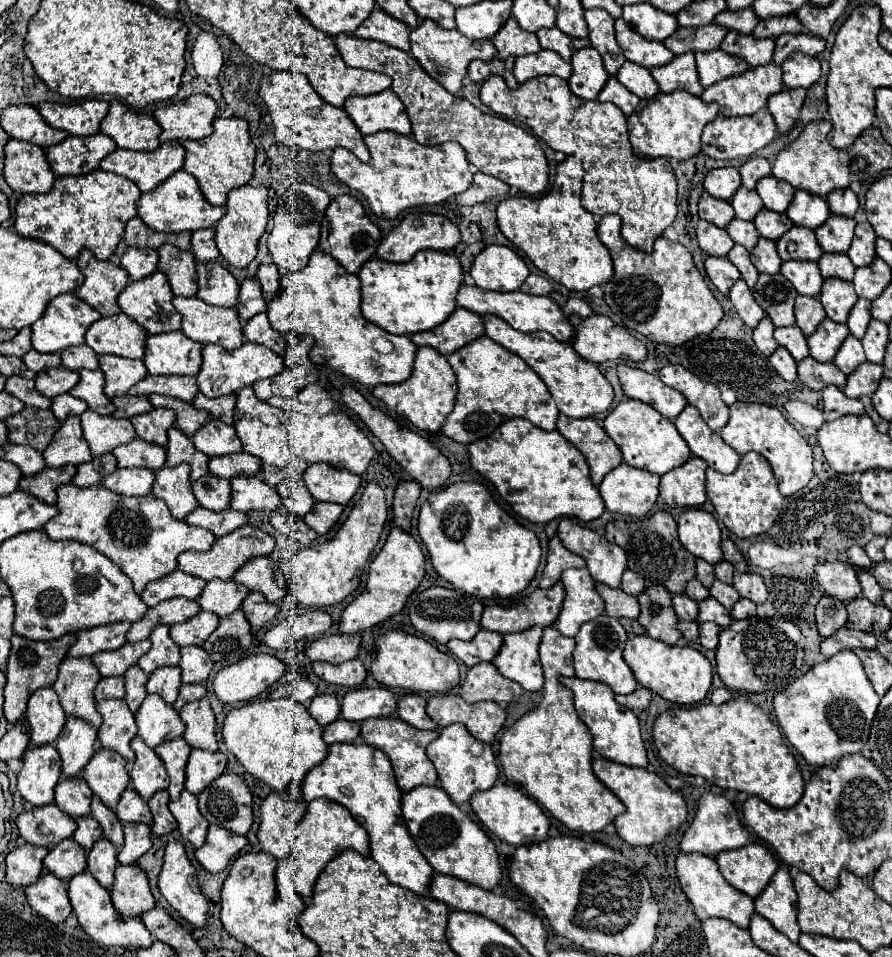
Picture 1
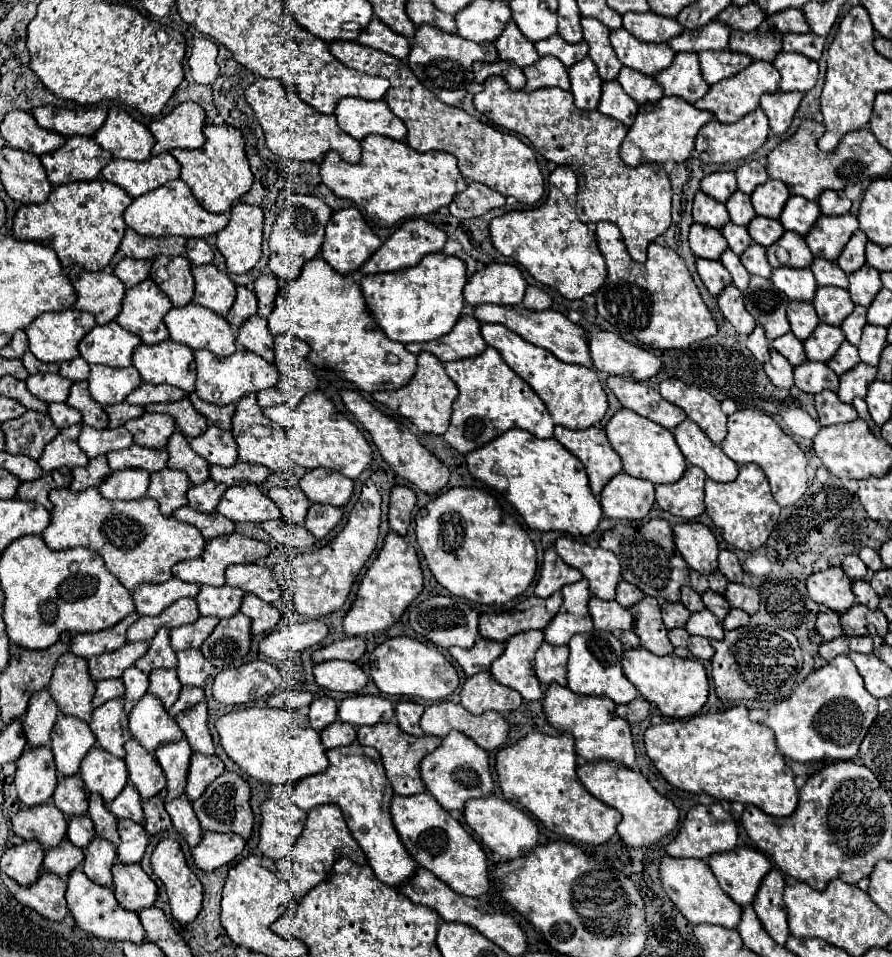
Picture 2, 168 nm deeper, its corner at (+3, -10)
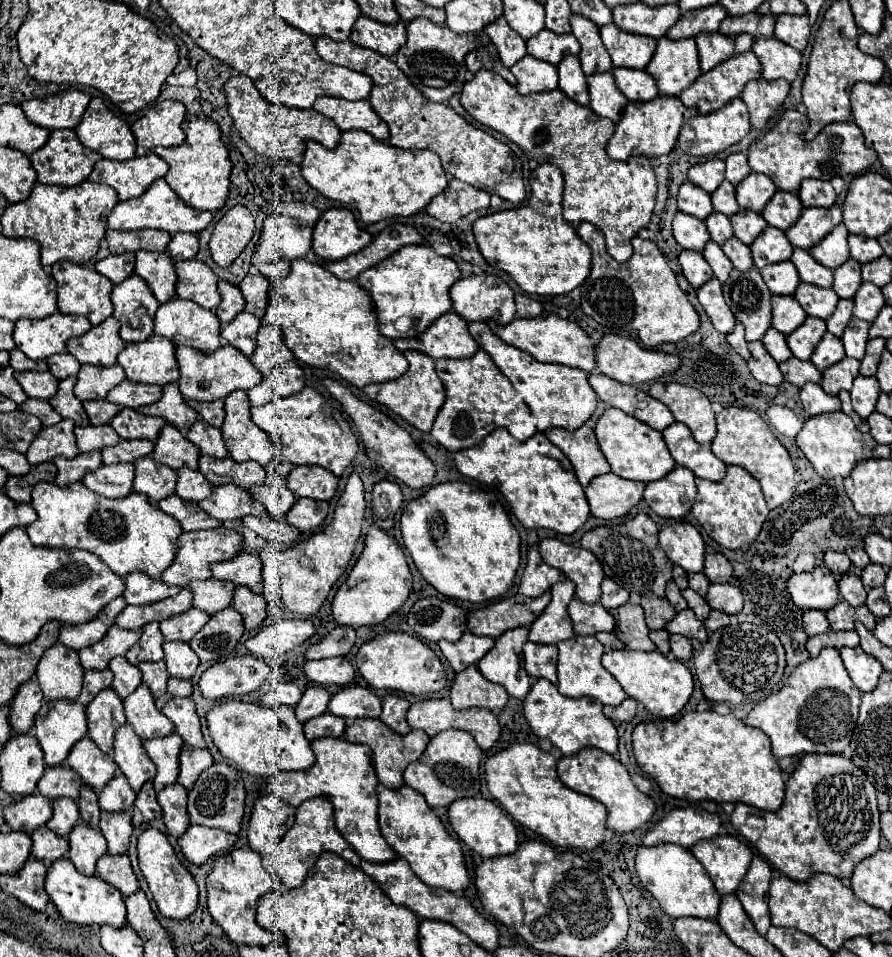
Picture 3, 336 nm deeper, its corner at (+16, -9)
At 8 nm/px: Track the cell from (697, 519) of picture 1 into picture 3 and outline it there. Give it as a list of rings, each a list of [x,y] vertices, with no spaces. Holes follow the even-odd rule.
[[[676,521],[676,523],[666,523],[660,527],[660,547],[668,555],[668,559],[674,565],[680,565],[688,573],[698,573],[704,567],[704,539],[696,527],[692,527],[686,521]]]

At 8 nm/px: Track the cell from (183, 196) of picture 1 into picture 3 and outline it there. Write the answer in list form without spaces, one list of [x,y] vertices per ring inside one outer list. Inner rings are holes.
[[[156,179],[146,193],[142,193],[136,199],[128,199],[128,201],[120,201],[112,213],[108,215],[108,227],[110,229],[118,229],[118,231],[136,231],[136,229],[162,229],[168,231],[170,235],[178,233],[178,231],[190,231],[190,233],[200,233],[202,229],[206,229],[212,221],[212,213],[210,211],[198,211],[194,207],[186,207],[184,201],[168,187],[168,183],[164,179]]]

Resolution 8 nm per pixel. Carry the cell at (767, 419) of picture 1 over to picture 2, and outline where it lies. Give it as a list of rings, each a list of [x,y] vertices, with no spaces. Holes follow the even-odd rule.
[[[737,410],[735,414],[729,416],[729,434],[721,444],[723,452],[741,464],[747,462],[755,462],[767,476],[769,484],[771,484],[771,492],[777,500],[779,506],[793,506],[807,488],[807,458],[803,454],[803,450],[793,442],[793,438],[789,438],[781,426],[767,416],[765,412],[759,410]]]

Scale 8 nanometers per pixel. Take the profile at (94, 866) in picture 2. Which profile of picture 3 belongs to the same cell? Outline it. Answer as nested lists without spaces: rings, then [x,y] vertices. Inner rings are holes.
[[[80,823],[72,829],[68,843],[70,843],[68,859],[76,865],[76,869],[84,875],[94,875],[98,857],[106,853],[104,835],[98,829]]]

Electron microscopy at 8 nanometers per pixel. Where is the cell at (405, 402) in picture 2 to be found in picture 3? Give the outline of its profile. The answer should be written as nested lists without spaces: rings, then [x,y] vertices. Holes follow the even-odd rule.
[[[406,351],[404,357],[408,359],[410,367],[408,371],[388,383],[374,383],[364,387],[364,395],[380,405],[386,405],[390,411],[394,411],[396,415],[400,415],[404,421],[408,421],[412,427],[420,429],[420,431],[430,431],[432,423],[440,411],[440,407],[444,405],[446,393],[444,393],[444,385],[438,379],[436,371],[434,371],[434,359],[420,353],[420,351]]]

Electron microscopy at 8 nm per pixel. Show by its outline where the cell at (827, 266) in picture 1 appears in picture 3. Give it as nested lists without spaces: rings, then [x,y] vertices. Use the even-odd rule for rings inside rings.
[[[794,249],[790,261],[796,265],[798,275],[804,283],[812,283],[818,287],[832,287],[832,269],[814,261],[814,257],[804,249]]]

